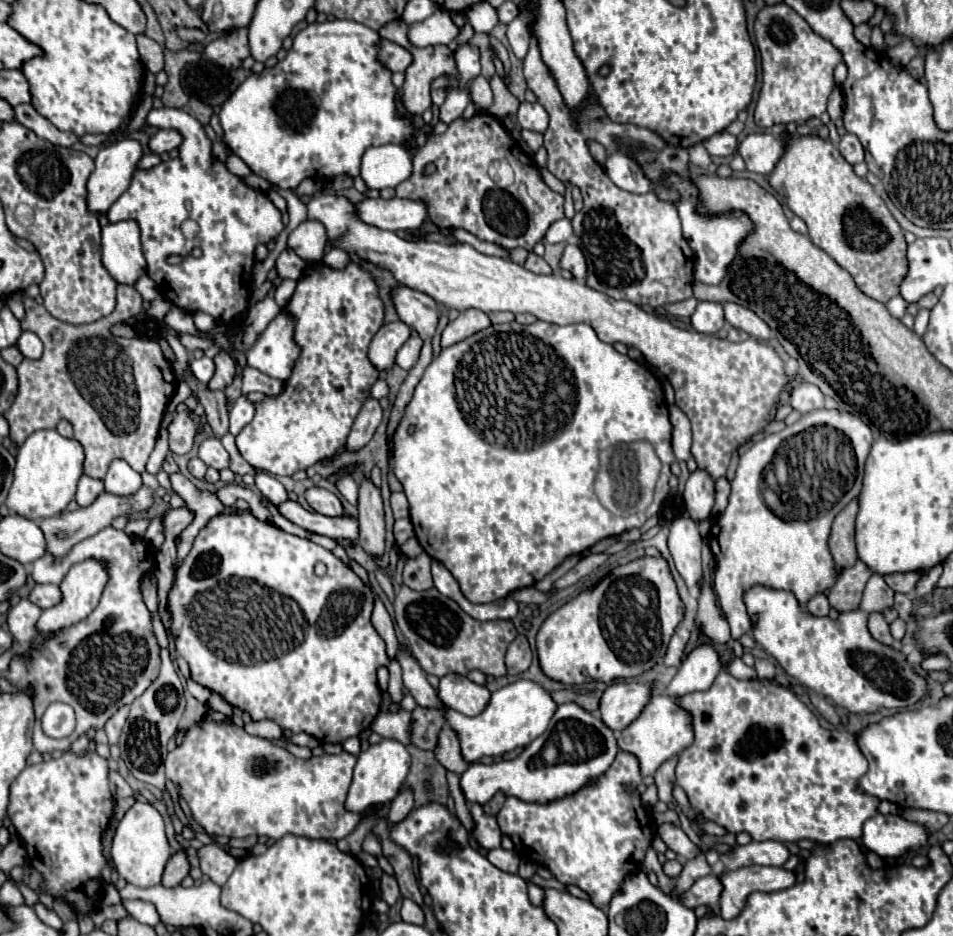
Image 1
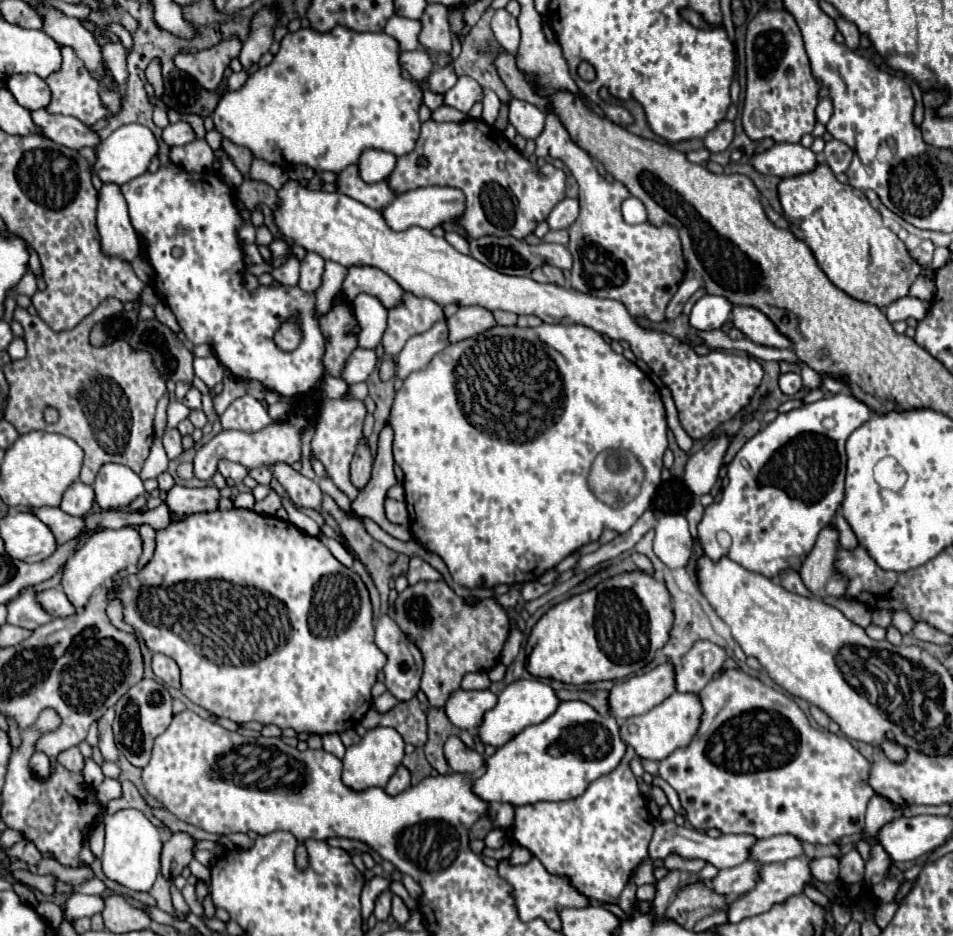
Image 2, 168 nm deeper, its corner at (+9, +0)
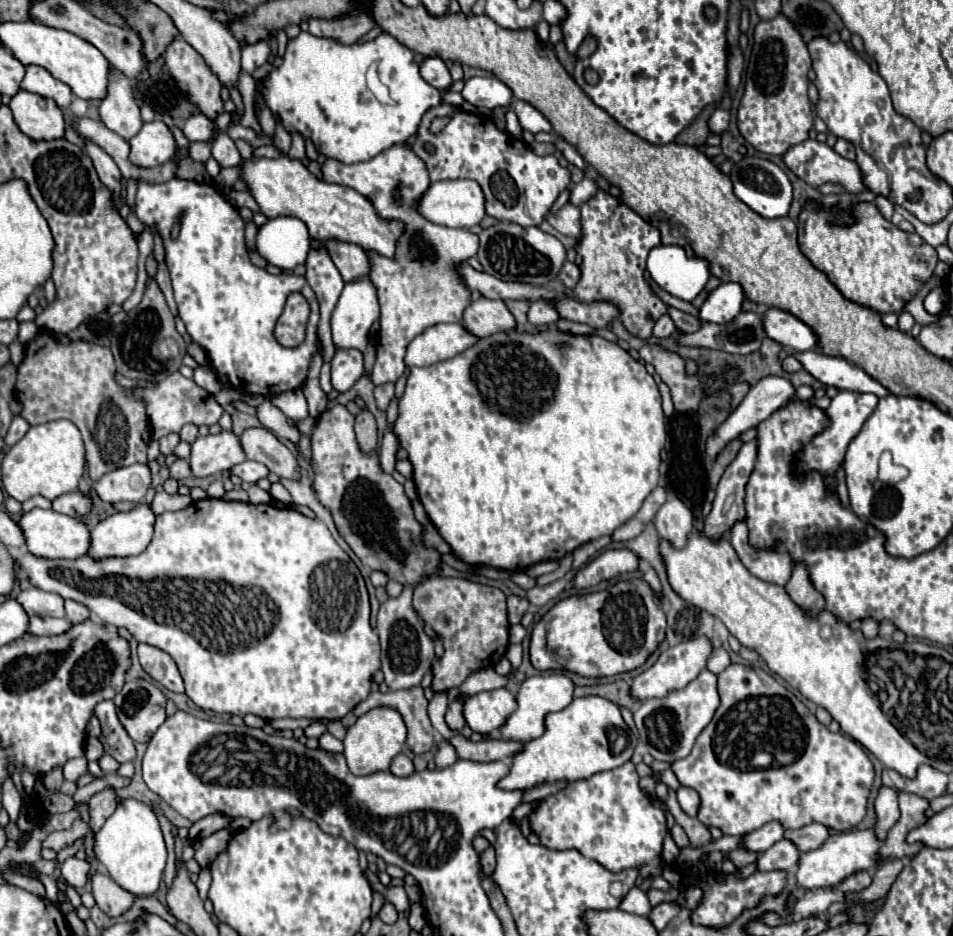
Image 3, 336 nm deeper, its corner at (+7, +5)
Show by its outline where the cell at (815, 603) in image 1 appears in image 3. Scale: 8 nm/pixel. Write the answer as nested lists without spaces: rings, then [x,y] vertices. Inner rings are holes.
[[[736,523],[730,533],[730,543],[734,551],[738,553],[744,567],[756,575],[758,579],[786,585],[792,571],[794,571],[794,559],[786,551],[766,551],[750,545],[748,541],[748,527],[746,523]]]

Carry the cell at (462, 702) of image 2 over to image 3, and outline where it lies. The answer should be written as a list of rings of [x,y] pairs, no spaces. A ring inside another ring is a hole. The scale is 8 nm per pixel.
[[[506,689],[482,691],[466,699],[464,719],[472,731],[486,735],[498,731],[514,709],[516,709],[514,693]]]

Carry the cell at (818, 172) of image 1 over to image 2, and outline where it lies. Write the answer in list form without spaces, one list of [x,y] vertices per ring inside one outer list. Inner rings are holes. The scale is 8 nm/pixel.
[[[822,162],[814,172],[784,178],[778,194],[792,234],[812,250],[818,266],[836,288],[878,308],[908,296],[922,266],[910,256],[906,244],[884,226],[880,212],[872,208],[862,190],[840,184],[830,166]]]

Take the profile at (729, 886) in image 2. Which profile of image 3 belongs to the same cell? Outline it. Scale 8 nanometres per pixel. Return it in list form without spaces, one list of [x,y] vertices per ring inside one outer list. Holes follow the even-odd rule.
[[[782,839],[774,843],[766,853],[758,855],[756,859],[756,871],[786,871],[788,875],[794,875],[794,865],[798,861],[798,849],[790,845],[790,841]]]

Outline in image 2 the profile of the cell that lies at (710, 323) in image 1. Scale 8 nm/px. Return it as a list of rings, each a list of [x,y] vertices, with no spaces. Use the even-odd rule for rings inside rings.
[[[706,294],[694,304],[694,310],[690,314],[690,326],[694,326],[696,330],[722,328],[722,324],[730,318],[732,308],[734,306],[726,298]]]

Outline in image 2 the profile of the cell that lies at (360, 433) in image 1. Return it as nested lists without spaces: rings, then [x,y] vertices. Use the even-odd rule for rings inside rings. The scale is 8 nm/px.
[[[324,400],[320,404],[320,412],[318,412],[318,420],[316,420],[316,428],[318,432],[312,438],[312,454],[324,464],[326,468],[326,476],[336,484],[338,490],[342,490],[350,500],[354,500],[358,496],[358,488],[350,482],[350,460],[352,454],[362,438],[362,422],[366,416],[366,406],[360,400]]]

